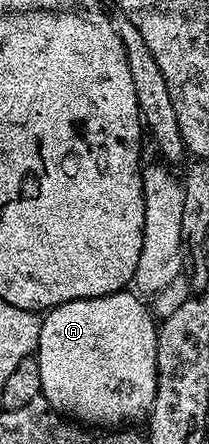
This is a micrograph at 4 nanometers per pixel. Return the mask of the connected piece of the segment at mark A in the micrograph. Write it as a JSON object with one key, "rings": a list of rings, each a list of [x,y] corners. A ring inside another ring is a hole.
{"rings":[[[124,291],[121,293],[110,293],[104,297],[77,299],[64,305],[58,305],[55,309],[46,310],[45,316],[42,318],[43,326],[41,327],[37,350],[37,360],[41,367],[41,387],[43,388],[41,396],[57,412],[62,413],[64,417],[72,422],[82,423],[87,427],[123,427],[128,423],[135,423],[131,421],[137,420],[138,417],[143,419],[150,414],[153,407],[153,399],[157,395],[157,335],[159,331],[152,310],[146,304],[143,306],[138,299],[140,300],[134,292]]]}

